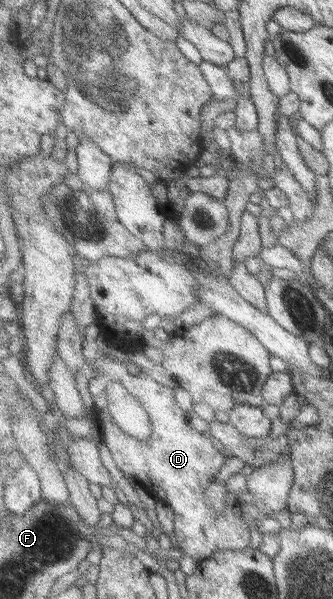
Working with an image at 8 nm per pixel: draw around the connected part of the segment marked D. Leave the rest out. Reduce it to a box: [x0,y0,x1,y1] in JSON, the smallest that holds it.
[89,356,252,563]

